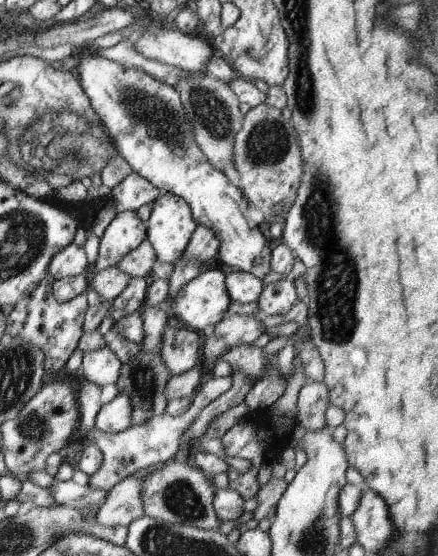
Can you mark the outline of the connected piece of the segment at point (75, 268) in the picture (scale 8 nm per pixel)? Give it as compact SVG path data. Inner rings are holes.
M71 242L52 256L47 271L52 275L53 280L57 281L81 275L87 265L84 249Z

